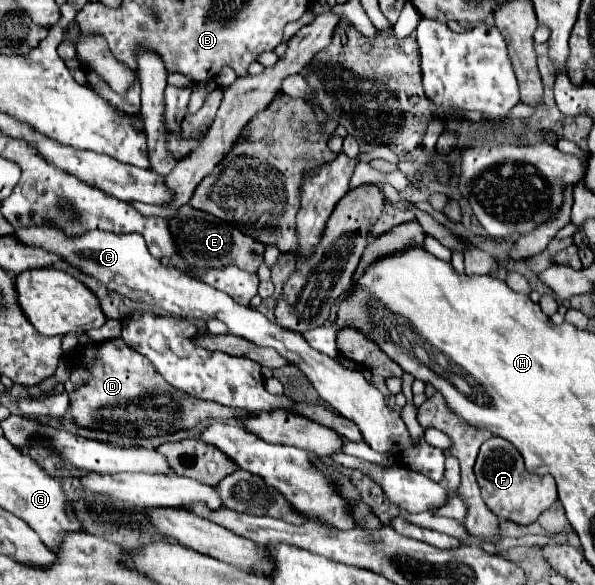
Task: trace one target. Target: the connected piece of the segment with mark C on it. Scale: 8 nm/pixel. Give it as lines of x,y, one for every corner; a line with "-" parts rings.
48,226
22,228
22,230
16,230
16,234
28,246
46,248
50,252
64,256
64,260
68,260
68,264
80,268
88,276
94,276
96,280
104,282
110,290
124,294
134,302
142,302
146,306
152,306
154,310
162,310
166,314
180,316
180,318
194,318
194,320
218,318
228,326
230,334
246,338
258,346
276,348
284,358
292,360
292,364
298,366
308,376
308,380
312,382
316,392
334,410
338,410
338,414
352,420
360,428
364,442
372,450
392,454
400,466
410,468
414,472
420,472
420,474
432,478
434,482
440,482
444,478
444,460
446,460
444,452
440,448
430,446
424,438
414,440
410,436
406,424
402,422
400,414
394,412
386,404
380,390
374,388
360,372
342,368
334,358
324,356
324,354
316,352
314,348
310,348
310,344
306,344
302,334
280,328
276,322
268,320
264,314
260,314
258,310
254,310
250,306
236,304
226,292
220,292
220,290
208,286
196,278
190,278
172,266
162,266
160,260
150,256
146,242
140,234
114,236
112,232
96,232
94,230
94,232
86,232
78,238
68,238
54,226
50,226
50,228

